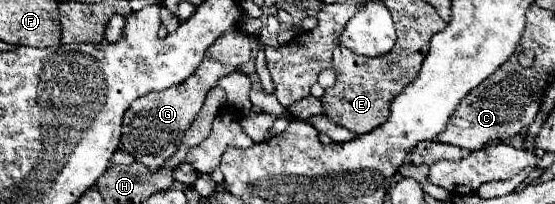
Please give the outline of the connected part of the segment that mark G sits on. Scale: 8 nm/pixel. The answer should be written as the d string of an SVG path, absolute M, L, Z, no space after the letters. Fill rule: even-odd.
M233 28L233 30L225 32L225 36L221 36L221 40L217 40L217 44L207 48L205 58L199 64L197 72L193 72L193 76L189 76L179 86L167 88L163 92L151 92L147 96L135 100L135 104L129 106L129 110L125 112L125 118L123 118L123 136L121 136L123 150L131 152L135 156L135 160L141 160L151 172L157 170L159 166L163 166L163 162L181 144L181 136L191 126L197 112L201 110L207 92L213 86L217 86L219 78L223 78L231 72L237 72L243 64L247 64L249 58L251 58L251 44L249 44L249 38L243 34L243 30Z

